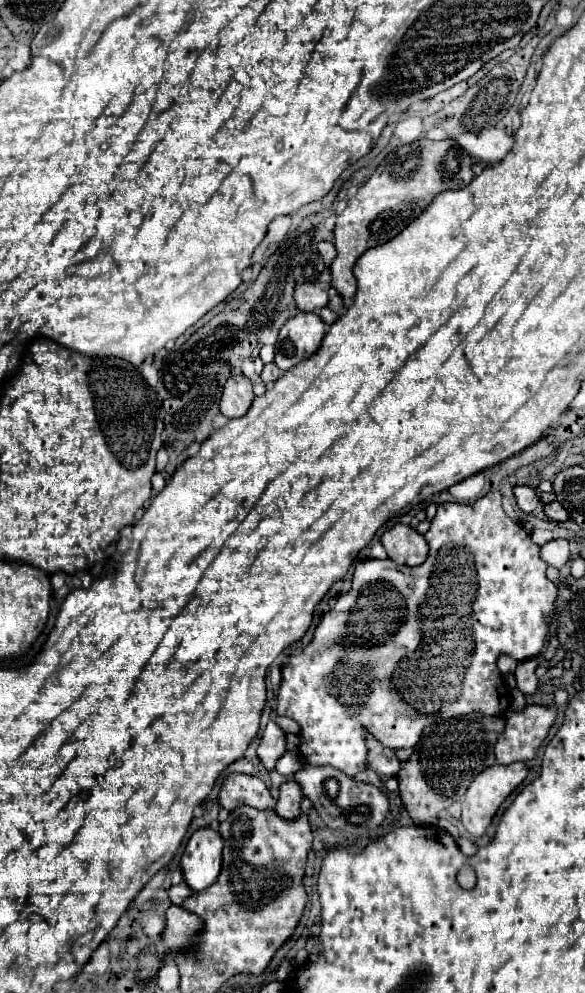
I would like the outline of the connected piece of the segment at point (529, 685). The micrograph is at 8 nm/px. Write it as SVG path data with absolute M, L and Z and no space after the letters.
M529 658L519 662L517 670L515 670L515 680L517 680L517 688L525 694L525 696L533 696L537 692L537 676L535 676L535 668L537 668L537 660Z

